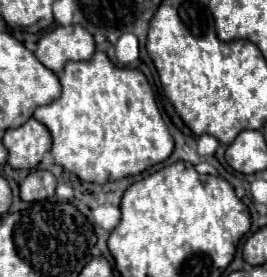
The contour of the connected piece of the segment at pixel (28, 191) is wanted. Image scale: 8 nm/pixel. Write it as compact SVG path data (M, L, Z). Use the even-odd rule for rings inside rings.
M34 169L20 183L22 201L42 201L54 195L56 177L46 169Z

